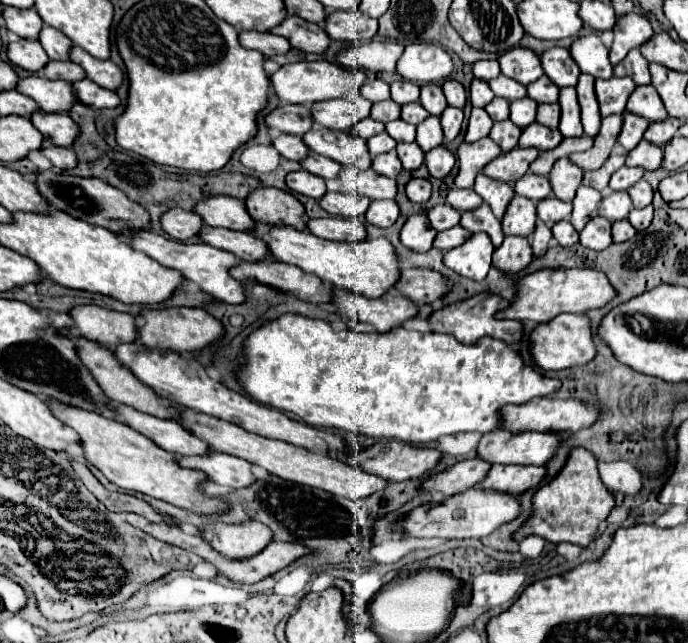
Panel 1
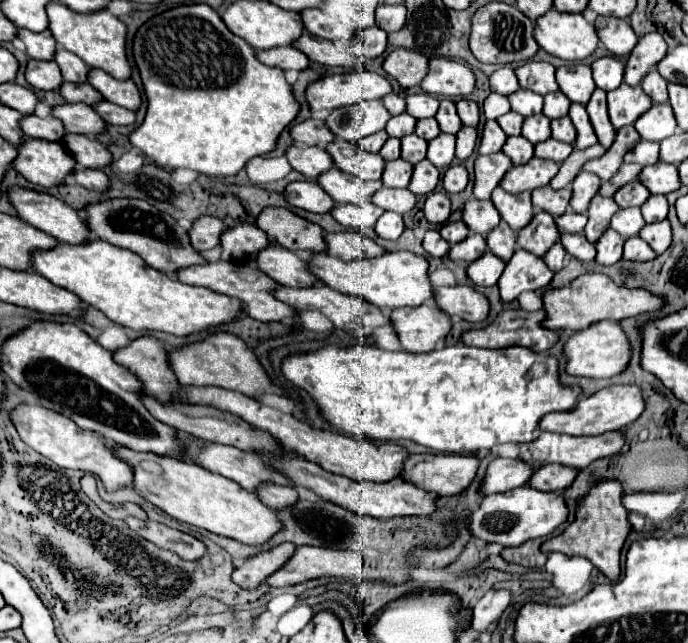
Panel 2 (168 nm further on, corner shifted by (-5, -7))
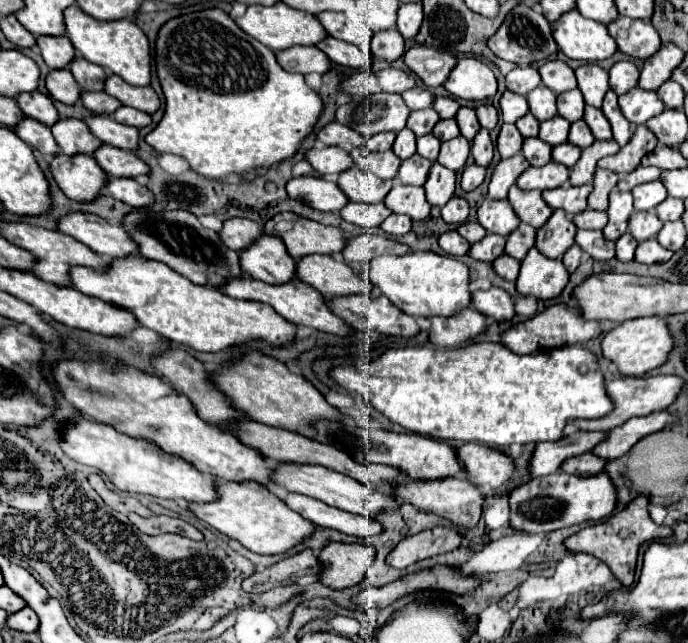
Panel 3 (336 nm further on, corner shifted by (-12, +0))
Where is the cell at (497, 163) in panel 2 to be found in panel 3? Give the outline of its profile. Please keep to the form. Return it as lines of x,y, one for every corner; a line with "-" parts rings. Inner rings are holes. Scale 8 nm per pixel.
516,153
514,157
508,157
508,159
500,159
492,171
492,179
488,185
488,197
490,199
506,199
510,185
516,183
516,177
526,167
530,167
530,163
524,159
522,153

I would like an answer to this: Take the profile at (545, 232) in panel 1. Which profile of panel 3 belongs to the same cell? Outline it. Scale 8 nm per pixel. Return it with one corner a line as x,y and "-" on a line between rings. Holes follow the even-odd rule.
574,243
574,245
564,253
564,257
562,257
562,263
564,263
564,267
568,269
568,273
574,273
574,271
576,271
576,267
580,265
580,257
582,257
582,251
580,251
578,245

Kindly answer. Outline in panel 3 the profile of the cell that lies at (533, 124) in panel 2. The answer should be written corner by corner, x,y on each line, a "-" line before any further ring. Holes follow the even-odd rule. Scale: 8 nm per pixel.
556,115
548,121
540,123
540,139
548,145
560,145
564,141
568,141
568,129
570,129
570,121
566,121
564,117

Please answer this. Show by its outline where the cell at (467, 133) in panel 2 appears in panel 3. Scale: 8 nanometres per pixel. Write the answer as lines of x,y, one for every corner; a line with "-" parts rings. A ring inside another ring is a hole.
482,127
482,129
474,135
470,153
472,153
476,165
480,165
480,167
488,167
488,163
492,161
492,155
494,155
494,145
492,145
492,141
490,141
488,129

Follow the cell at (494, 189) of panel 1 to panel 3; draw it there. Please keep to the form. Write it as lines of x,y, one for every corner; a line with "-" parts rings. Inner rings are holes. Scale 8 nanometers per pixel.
512,185
508,191
508,201
514,207
514,213
518,215
518,219
532,225
534,229
544,225
548,221
548,217
552,215
552,209
542,199
538,189
524,191
524,189

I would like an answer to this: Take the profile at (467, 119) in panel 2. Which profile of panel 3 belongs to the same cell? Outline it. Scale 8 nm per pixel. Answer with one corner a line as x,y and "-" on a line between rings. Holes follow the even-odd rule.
480,103
480,105
476,107
476,117
478,117
480,125
486,127
488,131
494,129
496,123
498,123
498,111
496,111
490,103

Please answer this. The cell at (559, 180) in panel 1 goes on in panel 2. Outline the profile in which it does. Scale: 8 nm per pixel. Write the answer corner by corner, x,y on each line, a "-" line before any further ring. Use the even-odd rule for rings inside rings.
579,172
579,176
573,180
573,198
569,202
569,206
575,212
587,212
591,198
599,192
601,180
589,172

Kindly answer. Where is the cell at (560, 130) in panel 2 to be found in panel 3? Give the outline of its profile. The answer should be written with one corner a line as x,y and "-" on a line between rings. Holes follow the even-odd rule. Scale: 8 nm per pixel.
580,119
580,121
574,121
574,123
570,125
568,141
570,141
572,145
578,145
580,149
584,149
584,147
592,145
594,137
592,137
592,133
590,133
590,127

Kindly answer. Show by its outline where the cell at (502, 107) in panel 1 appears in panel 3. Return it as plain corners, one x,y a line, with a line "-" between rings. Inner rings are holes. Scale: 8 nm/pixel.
526,113
524,117
520,117
518,121
516,121
516,127
518,127
518,131
524,135
524,137
536,137
538,135
538,119
536,117
532,117
532,113

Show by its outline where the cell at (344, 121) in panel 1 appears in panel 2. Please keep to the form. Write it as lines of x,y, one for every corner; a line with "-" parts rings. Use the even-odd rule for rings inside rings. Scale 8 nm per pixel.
367,100
355,106
333,110
325,124
337,138
343,138
347,142
359,142
365,136
385,130
389,118
389,110
383,108
379,100

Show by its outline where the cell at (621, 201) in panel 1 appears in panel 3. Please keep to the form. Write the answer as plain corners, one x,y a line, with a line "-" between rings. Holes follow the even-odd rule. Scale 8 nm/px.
634,211
628,219
628,231
636,241
646,241
648,237
656,237
660,229
662,229
662,221
656,217
654,211
650,213

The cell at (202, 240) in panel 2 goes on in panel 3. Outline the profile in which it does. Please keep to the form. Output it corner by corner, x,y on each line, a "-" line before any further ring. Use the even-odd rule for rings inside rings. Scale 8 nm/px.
242,217
226,219
222,229
218,231
220,241
228,249
236,249
236,251
246,249
246,243
252,243
260,233
262,233
260,223
250,221
250,219
242,219

